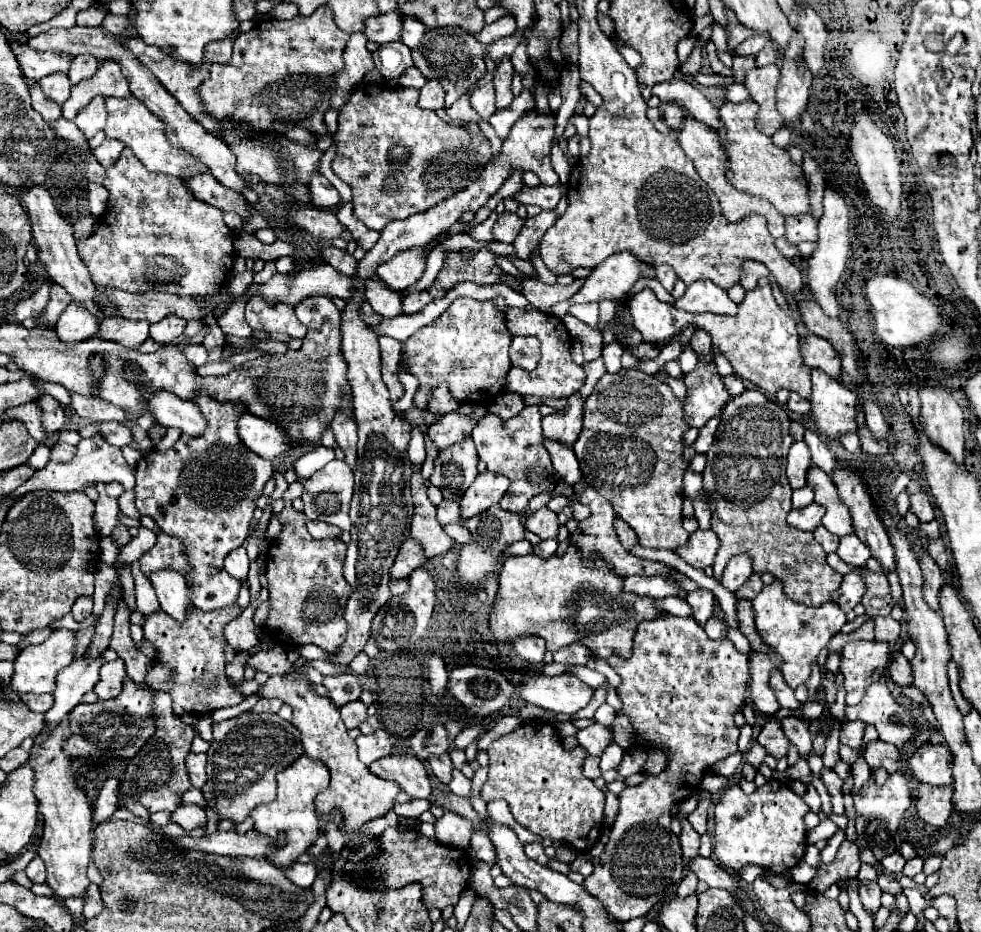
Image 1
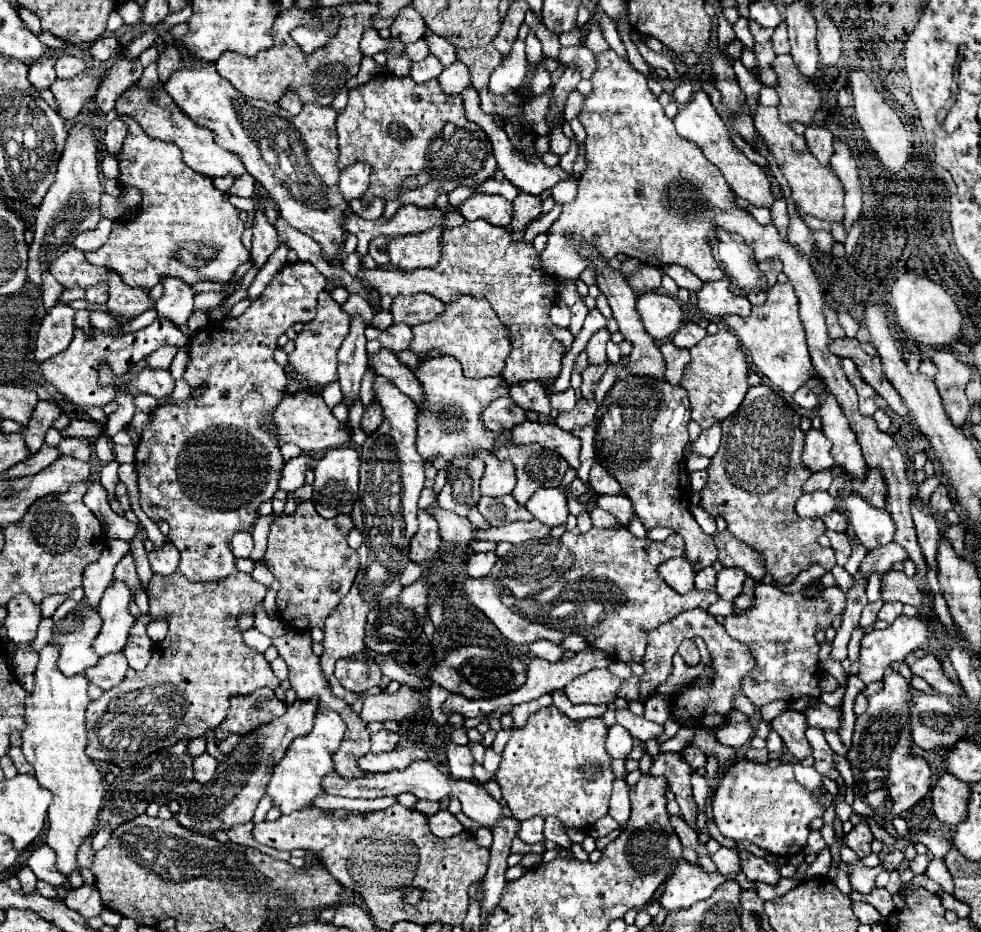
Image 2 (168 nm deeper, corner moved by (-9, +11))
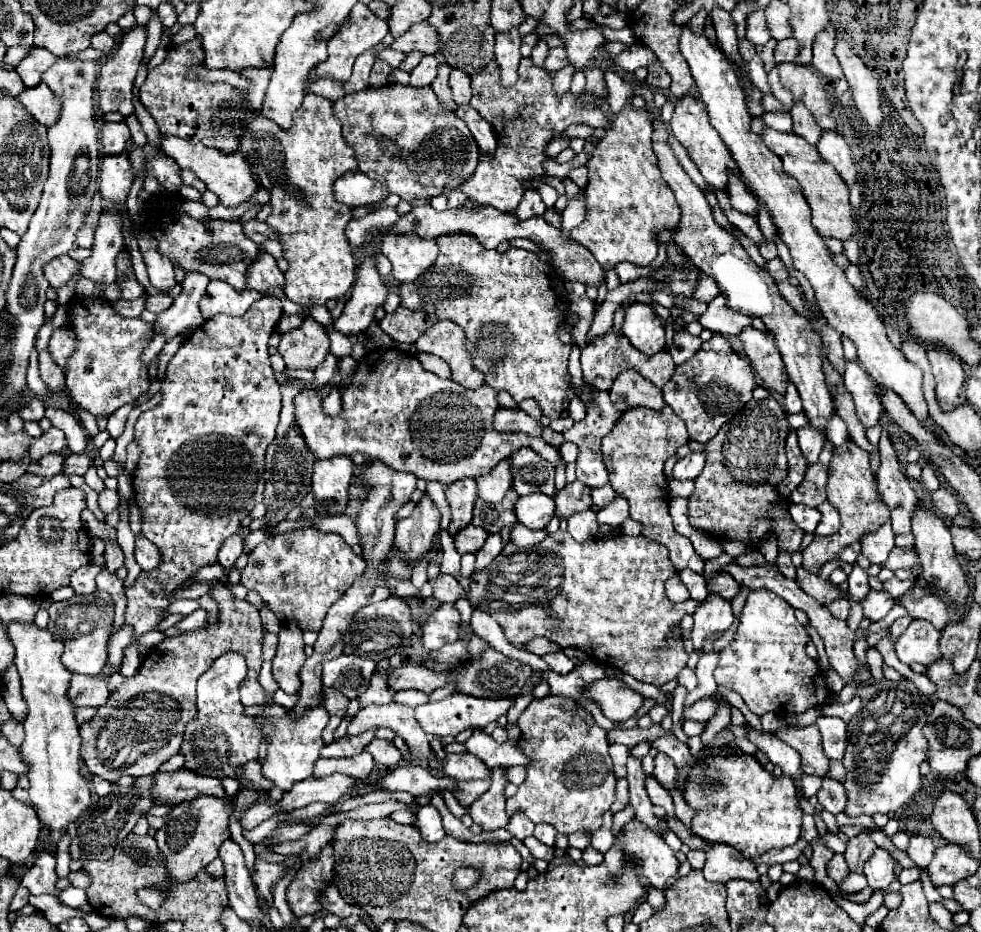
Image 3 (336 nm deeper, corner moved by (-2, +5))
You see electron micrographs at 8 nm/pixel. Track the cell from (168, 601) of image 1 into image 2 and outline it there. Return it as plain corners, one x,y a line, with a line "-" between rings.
164,544
160,550
152,550
148,554
150,558
150,568
154,574
160,576
172,576
178,572
178,564
180,564
180,554
172,544

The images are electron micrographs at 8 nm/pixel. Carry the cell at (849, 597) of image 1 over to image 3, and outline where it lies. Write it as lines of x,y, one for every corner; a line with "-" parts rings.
893,548
883,566
889,568
889,570
897,570
897,568
913,568
915,564
917,564
917,552
915,550

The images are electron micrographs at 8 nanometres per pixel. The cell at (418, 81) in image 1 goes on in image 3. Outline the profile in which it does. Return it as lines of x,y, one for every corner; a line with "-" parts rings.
423,56
419,66
411,72
411,86
429,86
437,76
437,66
435,56

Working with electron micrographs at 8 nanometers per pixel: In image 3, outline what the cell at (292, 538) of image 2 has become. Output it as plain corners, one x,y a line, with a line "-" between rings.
305,528
261,542
241,570
241,584
255,590
281,622
297,622
301,630
319,632
329,606
345,594
359,572
365,572
363,556
357,556
339,534

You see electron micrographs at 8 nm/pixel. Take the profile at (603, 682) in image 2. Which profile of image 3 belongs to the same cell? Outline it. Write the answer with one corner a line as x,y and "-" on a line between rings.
603,678
591,682
585,694
597,700
603,708
603,714
615,722
629,720
643,706
645,700
639,692
631,690
623,680
617,678

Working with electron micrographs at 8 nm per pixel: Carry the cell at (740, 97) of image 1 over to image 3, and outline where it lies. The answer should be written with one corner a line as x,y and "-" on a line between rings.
767,112
763,116
765,124
771,126
771,128
777,128
781,132
793,132
793,122
791,122
791,116
789,114
781,114
781,112

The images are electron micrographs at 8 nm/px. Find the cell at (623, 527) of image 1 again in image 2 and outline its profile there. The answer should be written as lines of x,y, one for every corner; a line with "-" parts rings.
618,494
618,496
600,496
598,498
598,506
604,508
606,512
610,512
624,526
628,526
632,522
632,518
634,518
632,502
624,494

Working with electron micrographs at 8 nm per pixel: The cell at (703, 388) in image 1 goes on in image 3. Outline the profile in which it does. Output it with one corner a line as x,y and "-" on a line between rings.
713,334
709,342
701,344
693,358
677,366
669,386
663,388
663,396
667,406
671,406
673,412
685,422
689,440
705,444
753,398
755,386
757,380
753,366
749,366
749,362
731,348
725,336

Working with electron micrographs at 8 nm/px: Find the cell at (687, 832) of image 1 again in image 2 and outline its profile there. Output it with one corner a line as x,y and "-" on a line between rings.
662,752
652,760
650,774
652,776
666,776
668,786
676,794
676,802
680,804
682,818
686,820
686,824
696,826
698,806
692,798
692,786
690,786
692,768
688,766
688,762
676,752

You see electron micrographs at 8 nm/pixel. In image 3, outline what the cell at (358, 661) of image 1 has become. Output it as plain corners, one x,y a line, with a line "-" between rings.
371,704
359,710
350,722
346,735
362,734
370,728
391,728
397,732
409,746
409,750
419,758
431,756
431,738
421,730
415,720
413,708
403,704
374,705

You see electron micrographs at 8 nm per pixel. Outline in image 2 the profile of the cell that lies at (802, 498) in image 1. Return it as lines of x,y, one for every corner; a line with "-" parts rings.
824,470
824,472
816,472
812,474
806,484
804,484
804,492
816,492
816,490
828,490
832,482
832,472

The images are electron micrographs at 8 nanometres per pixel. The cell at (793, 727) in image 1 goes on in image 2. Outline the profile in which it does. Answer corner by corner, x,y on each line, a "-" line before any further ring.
808,726
806,738
808,738
810,748
812,748
814,768
816,768
820,774
828,774
830,768
832,768
832,750
830,750
830,746
828,746
824,734
820,732
820,728

